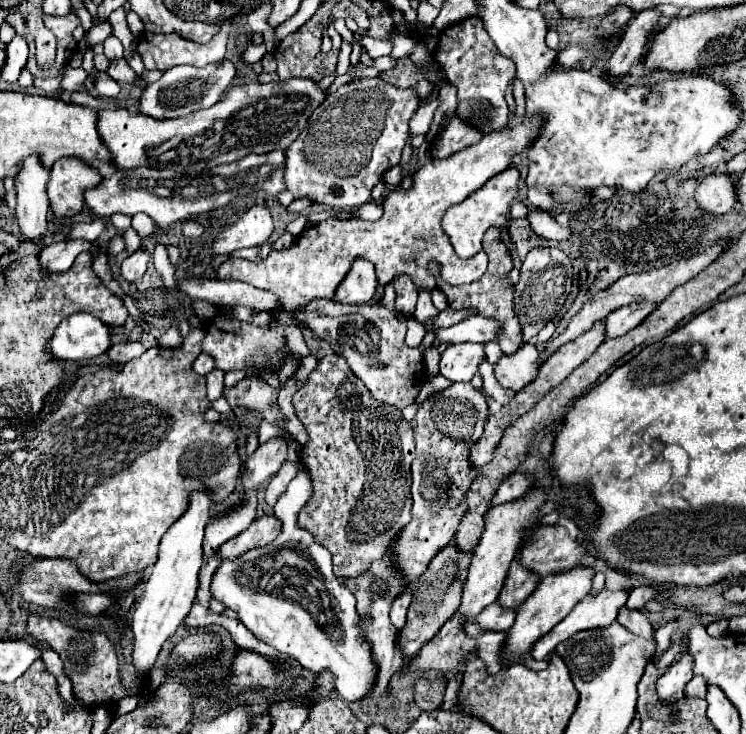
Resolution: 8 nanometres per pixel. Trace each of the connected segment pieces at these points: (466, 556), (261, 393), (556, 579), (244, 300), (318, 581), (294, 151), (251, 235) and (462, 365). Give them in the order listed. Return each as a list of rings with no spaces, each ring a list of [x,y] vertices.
[[[451,541],[445,545],[429,563],[425,571],[425,593],[415,593],[413,603],[407,613],[407,627],[401,631],[399,647],[407,657],[415,657],[419,649],[443,627],[443,623],[459,609],[461,603],[461,591],[467,579],[467,567],[471,563],[473,551],[459,551],[455,543]]]
[[[243,379],[233,387],[223,389],[223,397],[231,407],[247,407],[261,411],[267,419],[279,419],[279,409],[271,407],[271,399],[277,395],[277,389],[269,387],[261,379]]]
[[[573,567],[565,573],[555,573],[555,575],[547,575],[541,579],[539,587],[527,597],[527,601],[517,609],[517,619],[515,625],[507,631],[507,647],[503,649],[503,657],[505,657],[505,665],[509,663],[523,663],[533,671],[545,669],[547,661],[535,661],[531,659],[529,651],[531,651],[531,643],[535,643],[535,639],[539,639],[539,635],[545,635],[547,631],[551,631],[551,627],[555,627],[559,621],[565,619],[565,615],[575,607],[575,603],[579,603],[579,599],[583,599],[593,585],[593,577],[595,577],[595,569],[591,567]]]
[[[187,279],[177,283],[191,299],[205,299],[215,305],[243,305],[253,313],[275,313],[281,311],[277,295],[271,291],[261,291],[241,281],[207,281],[207,279]]]
[[[299,461],[297,475],[289,483],[285,495],[281,495],[281,499],[273,507],[275,517],[282,523],[277,539],[273,539],[269,545],[261,549],[247,551],[245,555],[241,555],[239,561],[225,559],[213,575],[211,593],[215,599],[223,601],[229,609],[237,611],[239,621],[263,643],[279,649],[285,655],[291,655],[315,675],[323,671],[331,673],[335,677],[335,683],[333,683],[335,691],[343,697],[343,701],[355,703],[355,701],[367,699],[373,693],[375,681],[377,681],[377,663],[371,653],[371,641],[365,637],[365,631],[359,629],[361,617],[355,611],[355,597],[333,575],[331,553],[325,547],[319,547],[319,543],[313,541],[309,532],[303,531],[297,524],[299,509],[305,505],[311,495],[311,475],[307,467]]]
[[[367,77],[351,81],[341,89],[333,91],[323,105],[319,105],[309,117],[309,129],[305,129],[285,151],[285,181],[287,189],[299,199],[309,197],[315,203],[331,205],[333,209],[359,209],[369,201],[371,189],[377,185],[381,175],[395,167],[401,159],[401,149],[409,135],[409,119],[419,109],[421,99],[411,89],[399,89],[381,77]]]
[[[251,207],[235,225],[227,227],[213,243],[215,255],[229,255],[235,249],[257,247],[269,241],[275,225],[267,207]]]
[[[457,343],[441,355],[439,369],[449,381],[471,381],[483,359],[485,349],[481,343]]]

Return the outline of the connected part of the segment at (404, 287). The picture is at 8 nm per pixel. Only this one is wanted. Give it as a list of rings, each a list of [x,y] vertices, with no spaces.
[[[397,275],[393,279],[397,299],[395,299],[395,309],[403,315],[413,315],[415,305],[417,305],[417,287],[409,275]]]

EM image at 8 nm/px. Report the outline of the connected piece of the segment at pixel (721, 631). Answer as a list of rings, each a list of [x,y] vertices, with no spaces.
[[[719,619],[719,621],[713,621],[713,623],[709,623],[707,625],[707,633],[711,635],[711,637],[723,637],[725,633],[727,633],[727,619]]]

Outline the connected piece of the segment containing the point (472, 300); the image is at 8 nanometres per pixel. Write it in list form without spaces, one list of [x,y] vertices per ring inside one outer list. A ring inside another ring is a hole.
[[[491,227],[487,233],[485,233],[485,239],[483,239],[483,251],[487,253],[489,257],[489,267],[485,271],[485,275],[471,283],[471,285],[449,285],[449,283],[443,283],[443,279],[439,279],[437,283],[437,289],[441,289],[445,295],[447,295],[447,301],[449,301],[449,307],[453,309],[463,309],[463,307],[479,307],[483,315],[493,315],[497,317],[501,323],[503,323],[503,335],[499,335],[499,345],[501,345],[501,351],[505,355],[513,355],[521,345],[523,345],[523,339],[521,339],[521,327],[519,327],[519,319],[517,315],[513,313],[513,283],[509,281],[509,273],[513,269],[513,259],[509,255],[509,249],[505,247],[503,239],[501,239],[501,229],[499,227]]]

